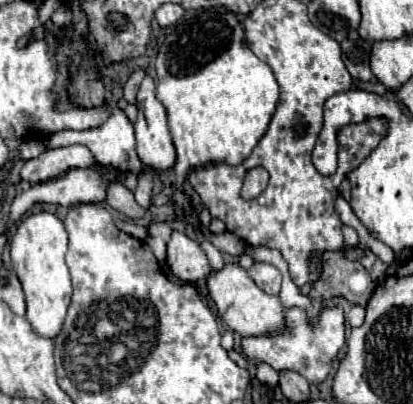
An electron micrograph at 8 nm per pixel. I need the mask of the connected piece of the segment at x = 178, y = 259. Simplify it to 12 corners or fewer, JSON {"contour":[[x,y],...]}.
{"contour":[[177,230],[167,264],[181,282],[211,272],[199,242]]}

